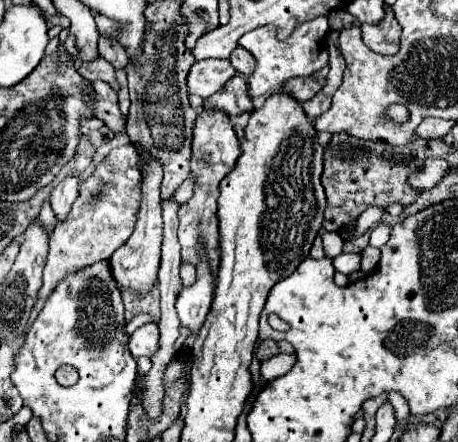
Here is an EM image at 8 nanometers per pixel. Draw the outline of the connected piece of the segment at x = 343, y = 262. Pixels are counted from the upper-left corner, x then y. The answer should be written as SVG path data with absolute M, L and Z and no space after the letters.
M340 254L332 258L332 264L342 274L352 274L360 270L360 254Z

